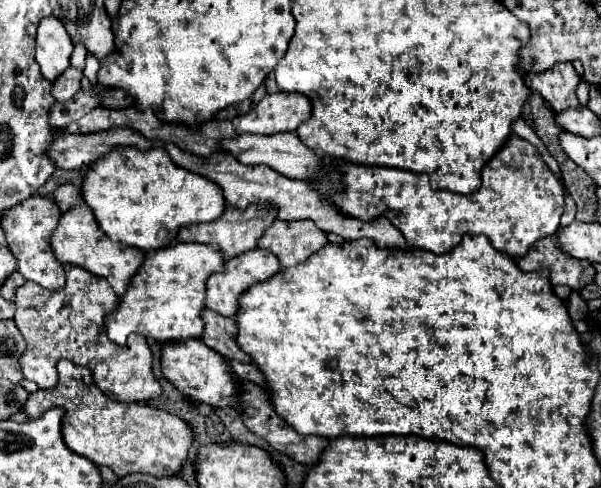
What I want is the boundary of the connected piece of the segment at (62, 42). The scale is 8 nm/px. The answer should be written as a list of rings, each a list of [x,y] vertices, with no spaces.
[[[48,16],[40,22],[36,36],[36,62],[46,80],[56,80],[70,66],[72,48],[74,44],[58,18]]]

